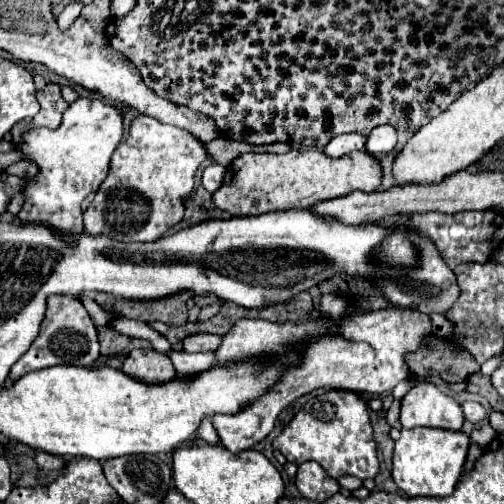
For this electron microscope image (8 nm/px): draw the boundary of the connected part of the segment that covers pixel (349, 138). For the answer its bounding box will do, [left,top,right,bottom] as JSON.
[324,134,366,158]

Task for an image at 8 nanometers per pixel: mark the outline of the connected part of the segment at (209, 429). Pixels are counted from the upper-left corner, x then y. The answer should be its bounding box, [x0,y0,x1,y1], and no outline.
[200,420,220,444]

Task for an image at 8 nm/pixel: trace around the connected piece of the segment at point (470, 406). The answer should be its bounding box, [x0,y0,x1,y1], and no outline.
[462,402,486,424]

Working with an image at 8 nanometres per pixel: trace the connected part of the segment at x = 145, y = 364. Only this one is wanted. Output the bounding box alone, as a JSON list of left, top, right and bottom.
[122,350,176,382]

